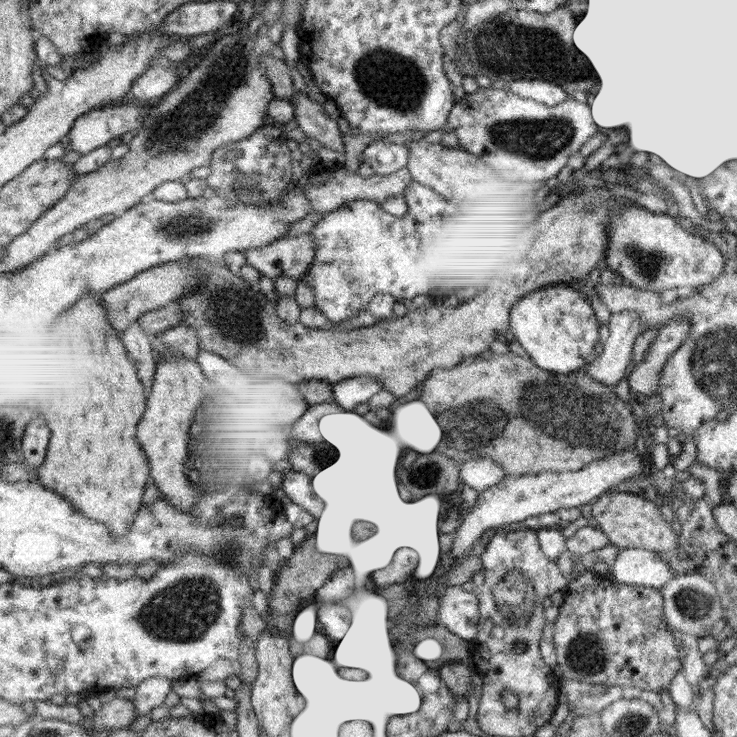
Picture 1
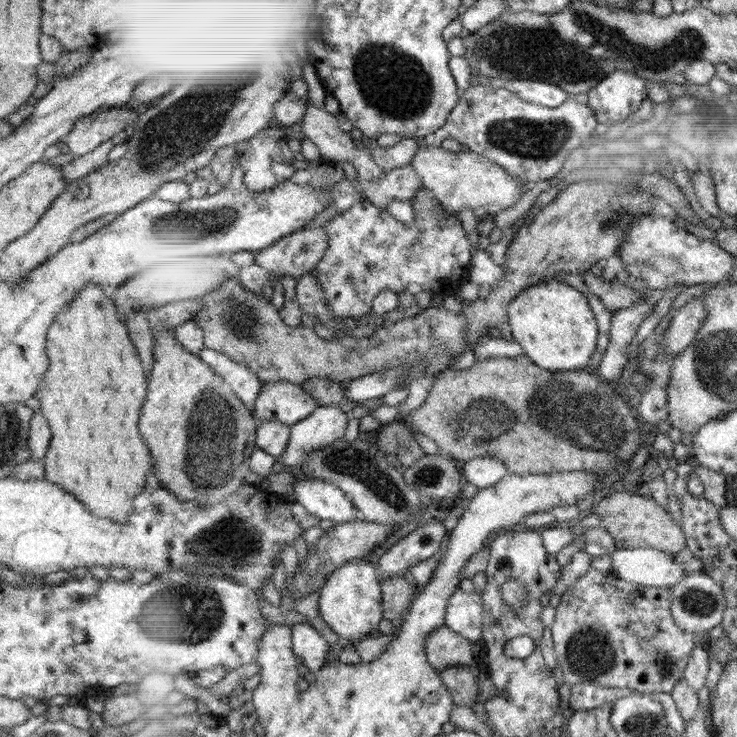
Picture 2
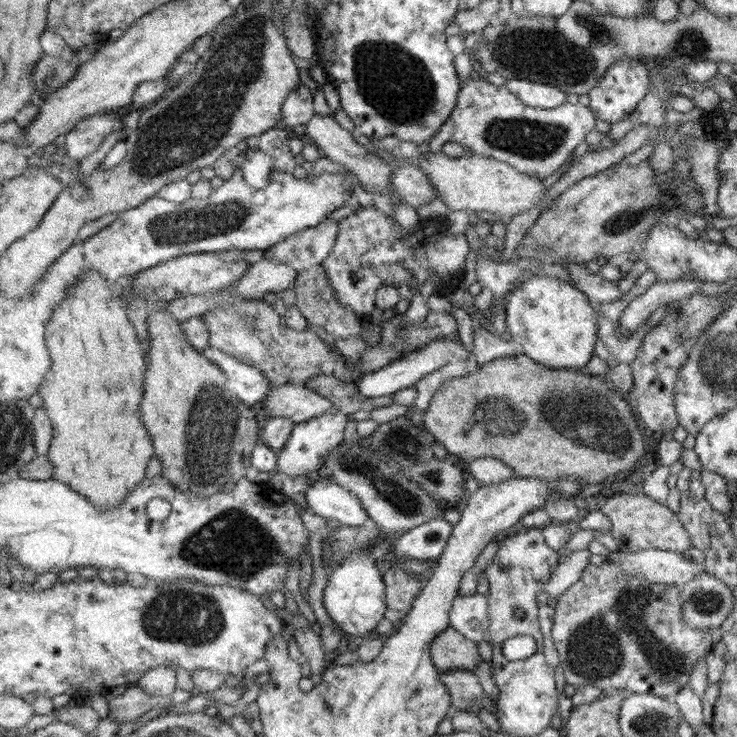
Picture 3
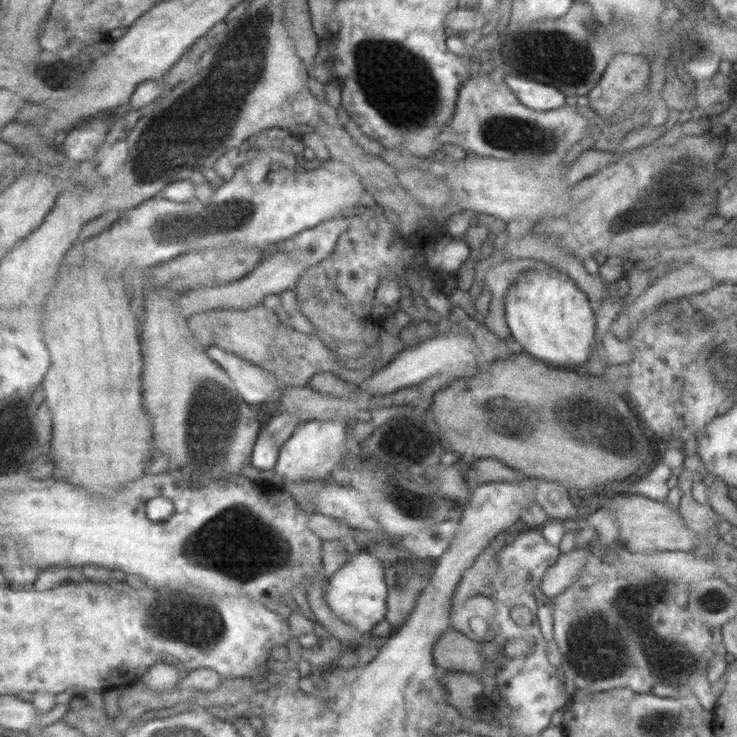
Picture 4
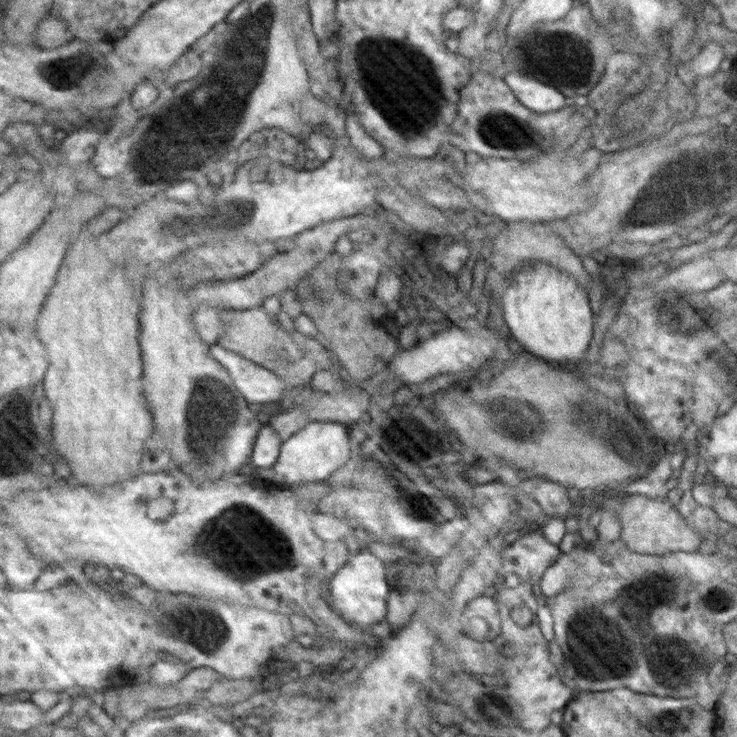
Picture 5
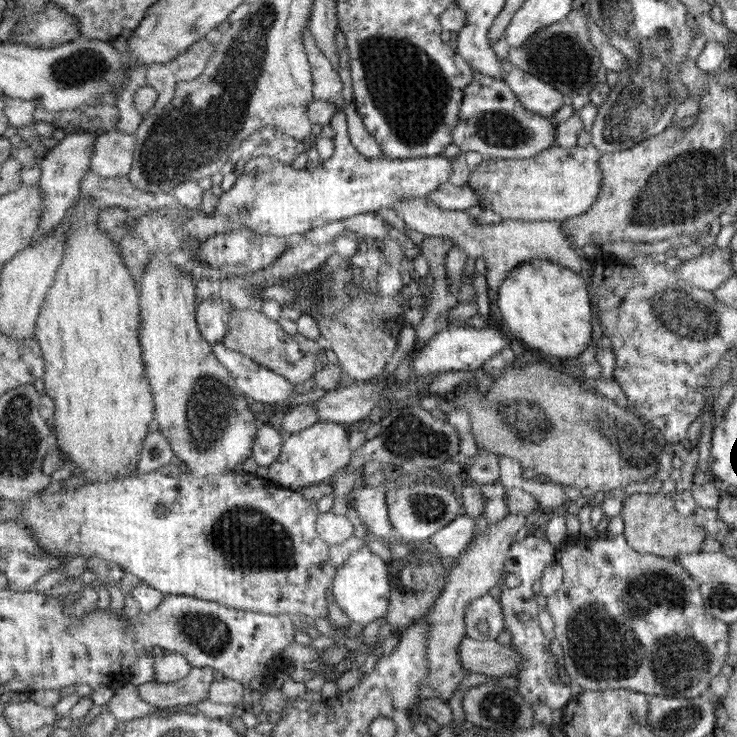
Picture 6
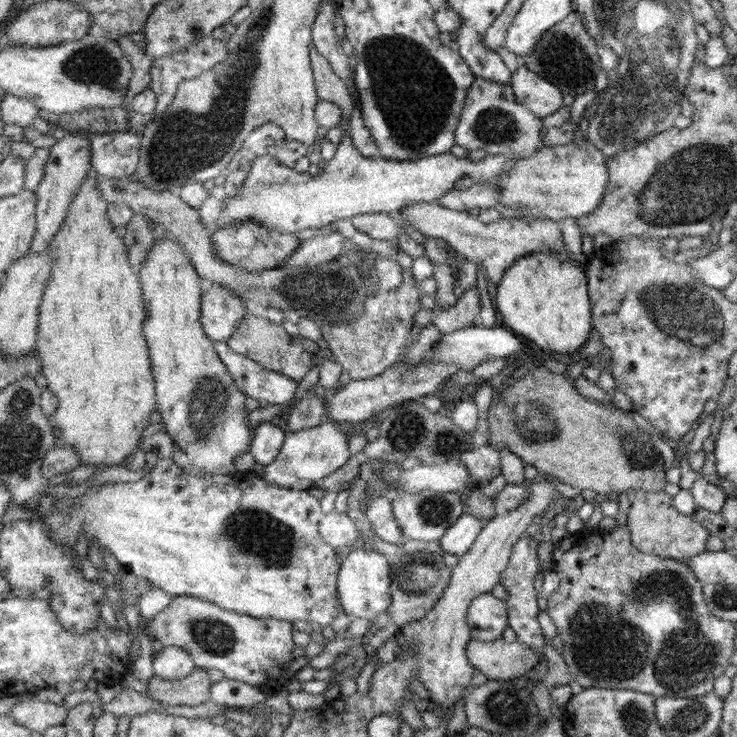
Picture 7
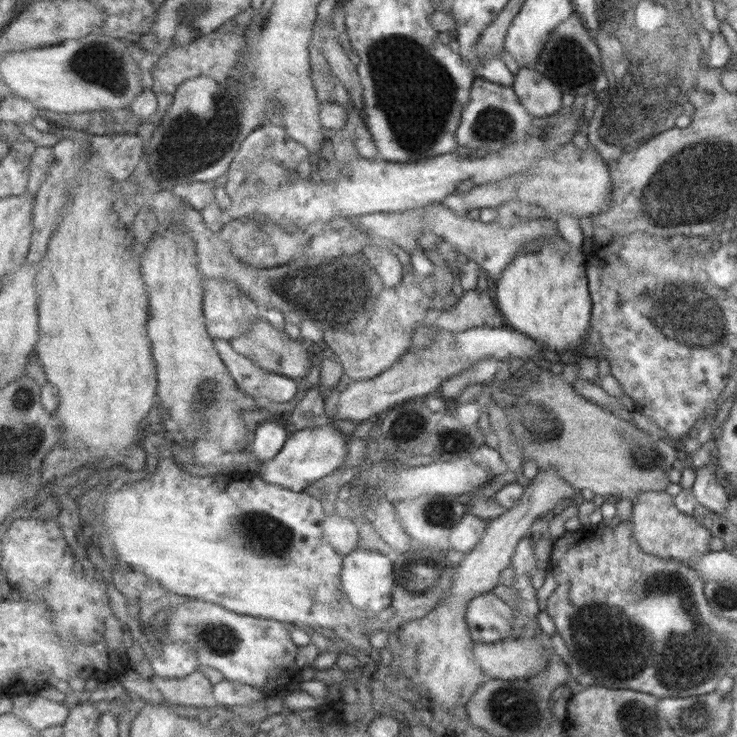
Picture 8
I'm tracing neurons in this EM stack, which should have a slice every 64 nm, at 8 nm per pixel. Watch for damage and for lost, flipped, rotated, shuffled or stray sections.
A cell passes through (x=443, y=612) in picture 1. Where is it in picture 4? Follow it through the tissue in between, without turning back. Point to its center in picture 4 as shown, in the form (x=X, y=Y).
(x=480, y=605)

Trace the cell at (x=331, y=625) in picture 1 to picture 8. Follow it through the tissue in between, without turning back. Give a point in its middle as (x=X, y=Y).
(x=369, y=578)

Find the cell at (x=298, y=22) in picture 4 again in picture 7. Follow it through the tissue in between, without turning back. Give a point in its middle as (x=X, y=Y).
(x=330, y=88)

